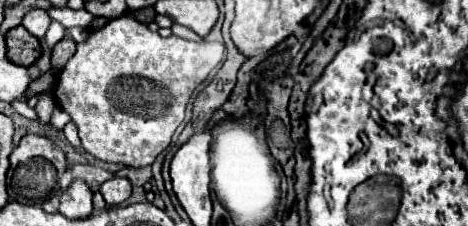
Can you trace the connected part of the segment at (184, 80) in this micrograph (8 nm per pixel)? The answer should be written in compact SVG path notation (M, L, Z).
M132 16L110 20L104 28L92 32L84 44L78 44L76 54L62 68L54 100L60 108L70 112L78 126L82 148L98 160L114 162L130 168L150 166L156 156L168 148L172 134L184 120L186 104L194 90L210 76L210 72L224 60L224 44L220 42L190 42L178 36L162 38L146 24Z

